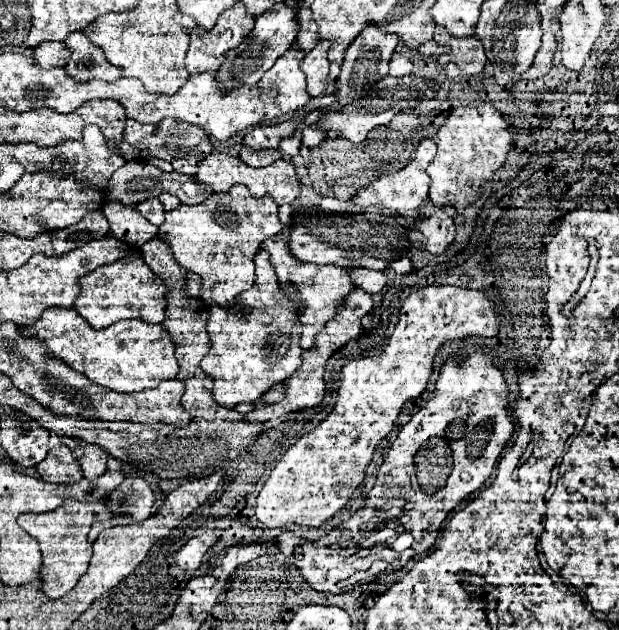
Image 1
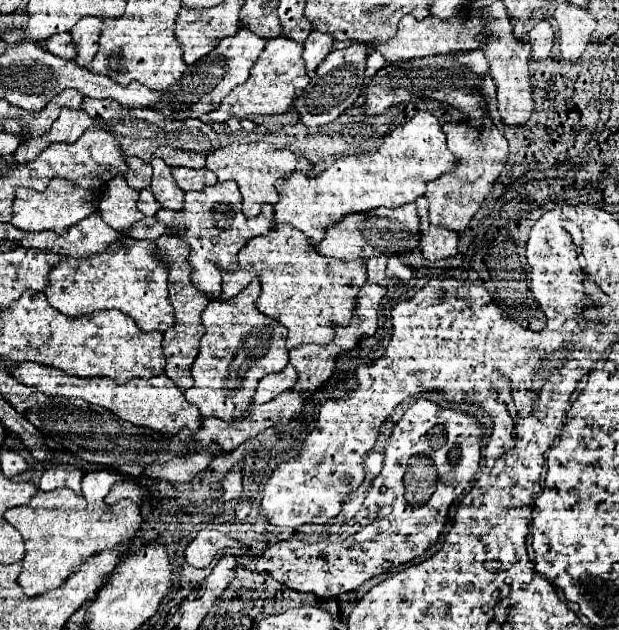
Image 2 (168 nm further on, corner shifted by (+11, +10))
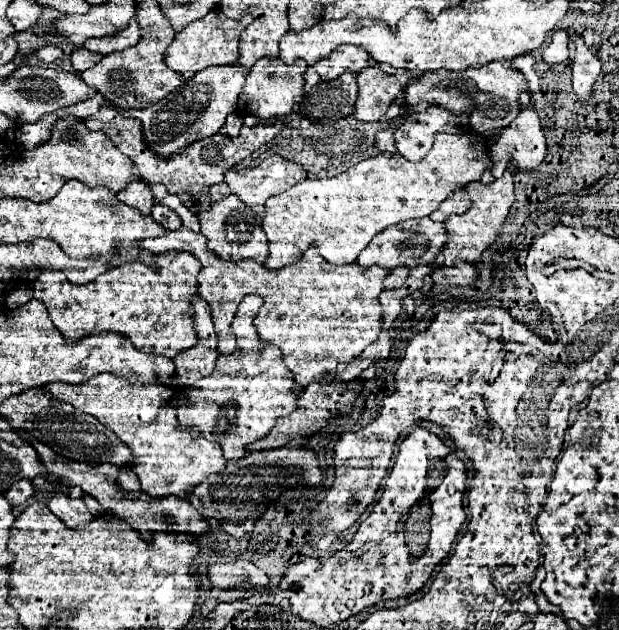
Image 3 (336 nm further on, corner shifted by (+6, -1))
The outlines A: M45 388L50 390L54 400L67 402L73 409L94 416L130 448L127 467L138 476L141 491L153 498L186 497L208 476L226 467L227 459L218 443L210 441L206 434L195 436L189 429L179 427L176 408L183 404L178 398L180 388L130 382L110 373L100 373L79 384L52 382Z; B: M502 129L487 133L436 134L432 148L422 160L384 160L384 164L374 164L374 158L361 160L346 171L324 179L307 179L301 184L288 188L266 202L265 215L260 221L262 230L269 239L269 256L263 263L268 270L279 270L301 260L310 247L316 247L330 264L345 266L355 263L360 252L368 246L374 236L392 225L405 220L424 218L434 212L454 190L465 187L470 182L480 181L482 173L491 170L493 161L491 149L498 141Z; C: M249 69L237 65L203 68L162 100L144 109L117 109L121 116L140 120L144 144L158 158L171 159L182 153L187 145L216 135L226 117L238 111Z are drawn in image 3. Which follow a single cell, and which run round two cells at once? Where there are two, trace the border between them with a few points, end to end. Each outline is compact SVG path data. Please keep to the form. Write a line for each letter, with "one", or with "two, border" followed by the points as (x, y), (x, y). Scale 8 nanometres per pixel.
A: one
B: one
C: one

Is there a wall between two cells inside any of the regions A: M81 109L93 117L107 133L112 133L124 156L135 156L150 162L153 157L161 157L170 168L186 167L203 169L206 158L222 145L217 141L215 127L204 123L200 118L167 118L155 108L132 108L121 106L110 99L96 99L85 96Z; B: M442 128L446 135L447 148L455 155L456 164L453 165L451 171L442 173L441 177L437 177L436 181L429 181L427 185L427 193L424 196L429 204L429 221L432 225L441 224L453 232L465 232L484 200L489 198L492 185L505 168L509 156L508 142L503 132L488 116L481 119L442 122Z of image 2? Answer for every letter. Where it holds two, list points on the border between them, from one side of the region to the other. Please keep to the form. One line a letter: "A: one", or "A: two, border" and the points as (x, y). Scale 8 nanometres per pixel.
A: one
B: one

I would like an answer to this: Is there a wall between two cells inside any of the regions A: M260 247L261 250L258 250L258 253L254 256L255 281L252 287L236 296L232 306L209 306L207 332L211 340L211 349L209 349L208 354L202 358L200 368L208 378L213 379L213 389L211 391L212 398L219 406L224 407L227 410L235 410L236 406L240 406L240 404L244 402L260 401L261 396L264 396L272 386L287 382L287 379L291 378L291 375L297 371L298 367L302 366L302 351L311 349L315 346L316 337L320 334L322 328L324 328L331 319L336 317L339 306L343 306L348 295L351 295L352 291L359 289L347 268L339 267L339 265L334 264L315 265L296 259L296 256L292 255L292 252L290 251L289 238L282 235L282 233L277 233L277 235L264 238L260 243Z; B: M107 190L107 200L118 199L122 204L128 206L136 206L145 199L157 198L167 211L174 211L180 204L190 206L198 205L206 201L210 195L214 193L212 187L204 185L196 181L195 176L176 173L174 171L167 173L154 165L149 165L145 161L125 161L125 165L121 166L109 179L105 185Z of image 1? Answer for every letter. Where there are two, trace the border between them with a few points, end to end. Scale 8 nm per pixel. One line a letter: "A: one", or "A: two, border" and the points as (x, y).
A: two, border (261, 250), (268, 254), (279, 287), (299, 307), (298, 344), (303, 349)
B: two, border (156, 197), (162, 191), (167, 191), (173, 194), (181, 203)

